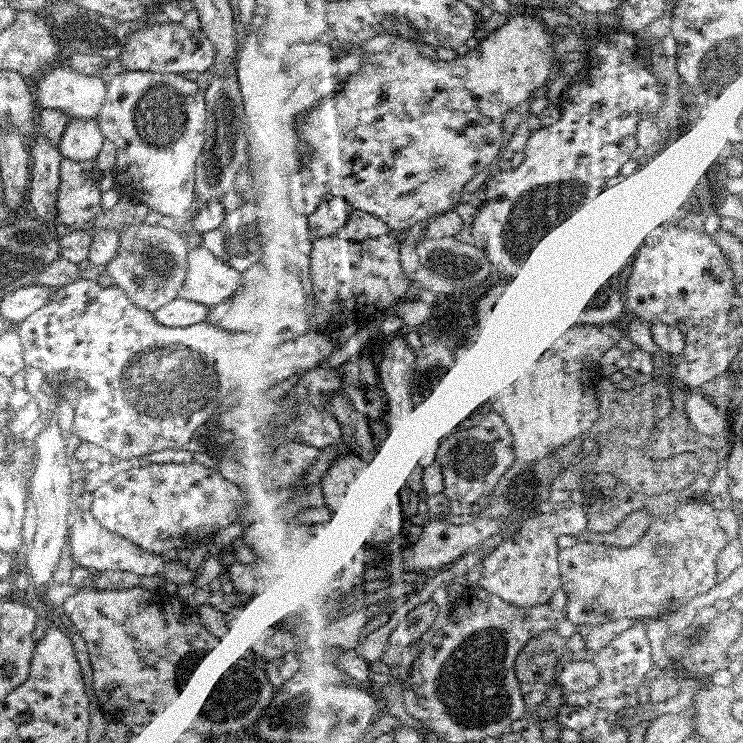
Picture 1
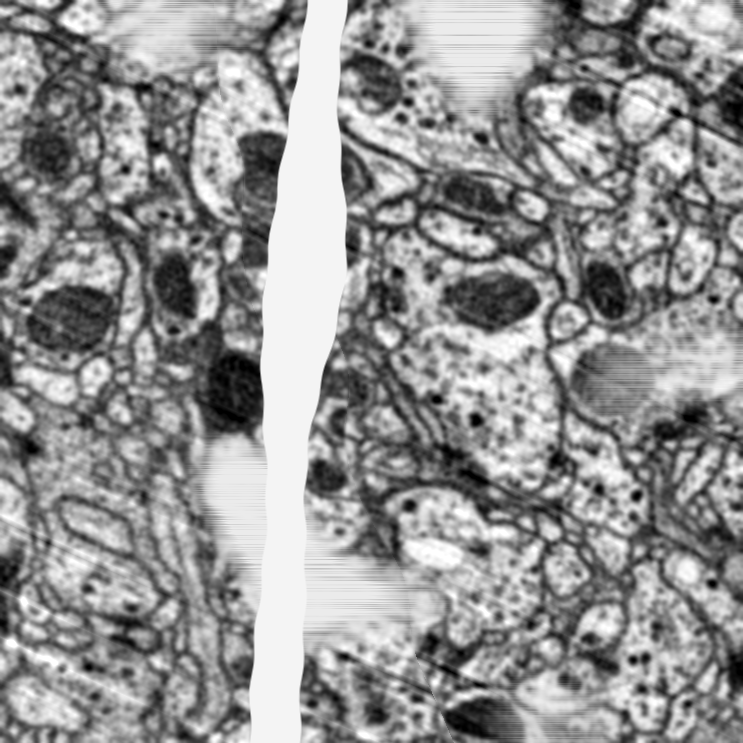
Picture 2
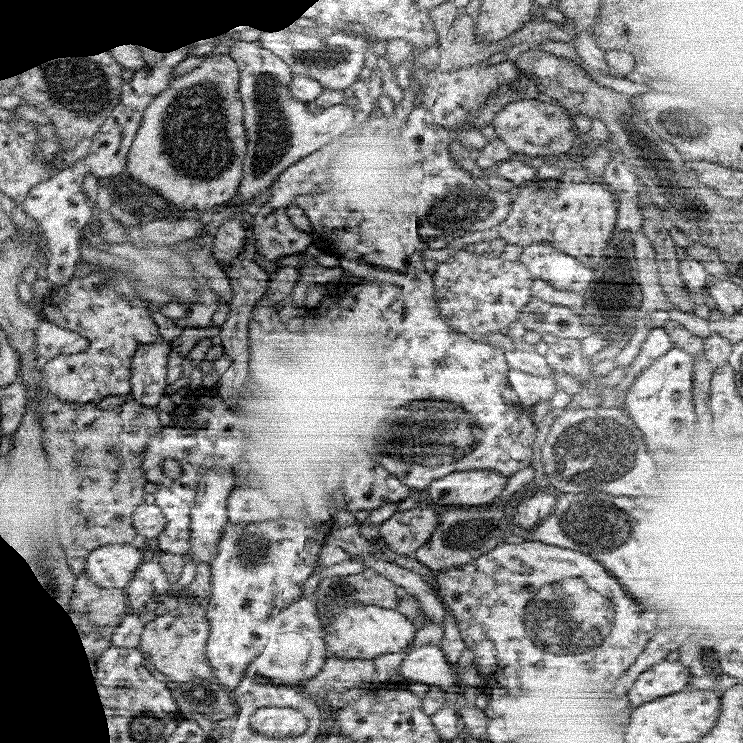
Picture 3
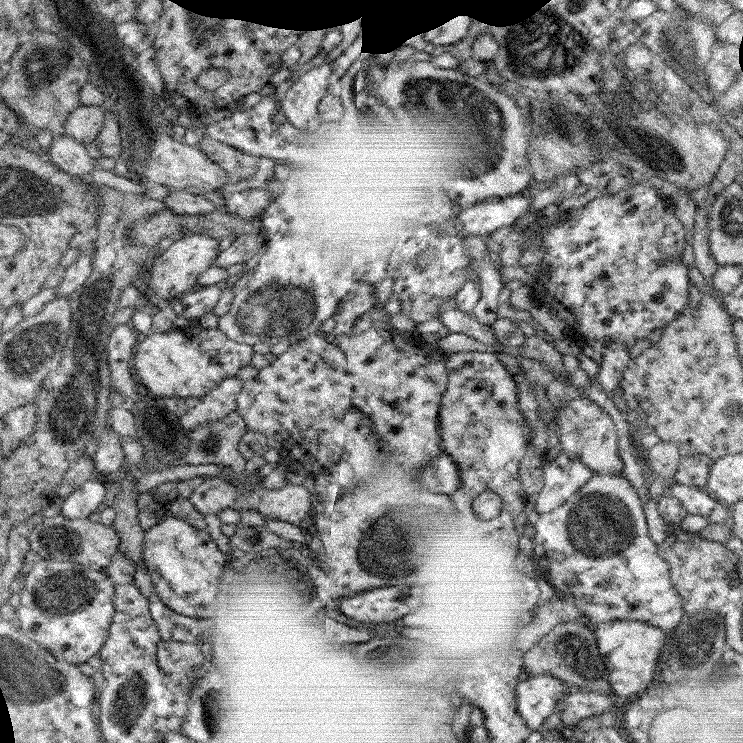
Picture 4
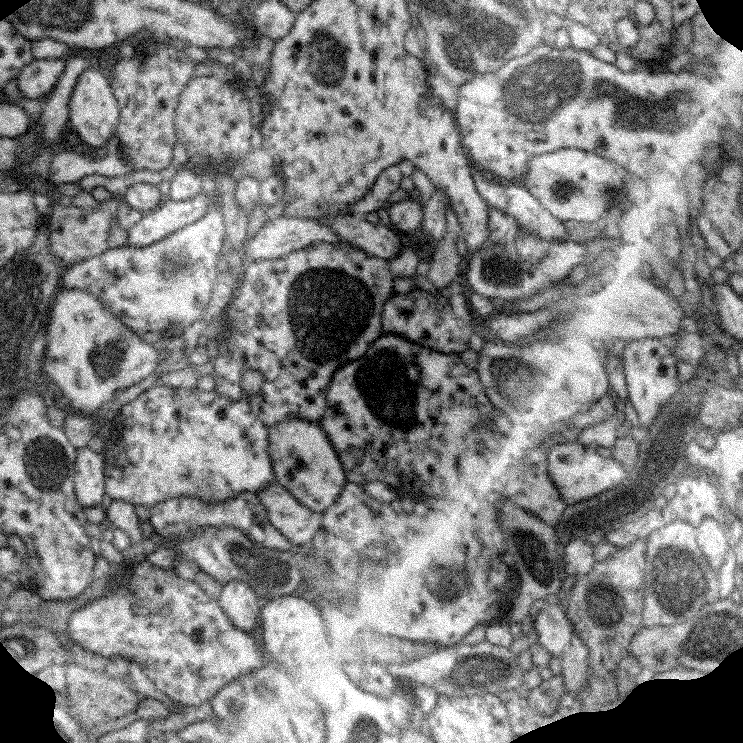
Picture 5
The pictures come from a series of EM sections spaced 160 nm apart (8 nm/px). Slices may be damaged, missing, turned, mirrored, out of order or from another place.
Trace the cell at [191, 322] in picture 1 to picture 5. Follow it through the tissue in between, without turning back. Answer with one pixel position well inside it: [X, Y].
[419, 418]

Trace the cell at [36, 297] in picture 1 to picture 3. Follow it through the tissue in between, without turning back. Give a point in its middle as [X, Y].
[112, 566]

